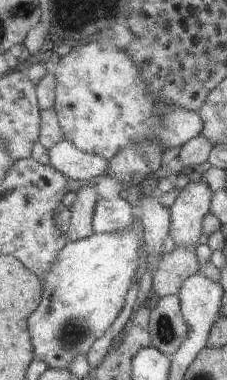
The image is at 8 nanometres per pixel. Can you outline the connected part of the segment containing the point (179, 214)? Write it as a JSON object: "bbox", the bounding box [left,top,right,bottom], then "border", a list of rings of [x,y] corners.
{"bbox":[169,179,210,247],"border":[[[201,179],[199,182],[188,183],[175,199],[171,210],[171,231],[169,237],[176,247],[198,247],[199,237],[203,235],[203,216],[210,213],[210,195],[207,185]]]}

